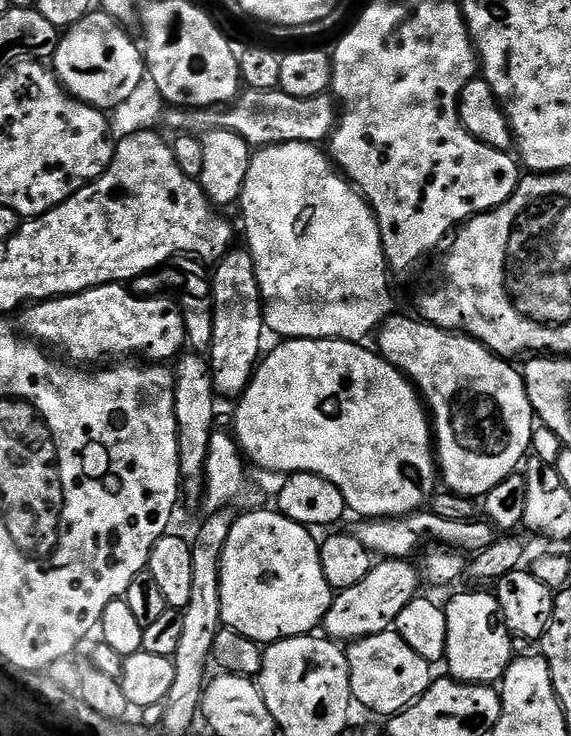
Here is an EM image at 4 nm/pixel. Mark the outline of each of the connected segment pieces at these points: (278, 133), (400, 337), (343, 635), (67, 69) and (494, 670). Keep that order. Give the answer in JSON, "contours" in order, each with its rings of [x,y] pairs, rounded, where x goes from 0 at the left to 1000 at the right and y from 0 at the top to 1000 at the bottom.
{"contours":[[[[427,122],[412,140],[391,149],[338,149],[327,144],[301,144],[285,154],[284,163],[287,168],[294,167],[308,182],[343,182],[352,177],[394,174],[417,182],[436,198],[448,201],[501,193],[536,193],[560,198],[580,186],[592,167],[592,141],[574,128],[550,133],[515,133],[489,122]]],[[[688,427],[665,442],[664,482],[681,489],[729,523],[729,531],[753,561],[760,577],[760,618],[776,662],[779,658],[785,662],[779,664],[800,674],[846,677],[919,629],[932,606],[935,561],[921,535],[916,510],[905,501],[902,505],[888,488],[865,482],[828,457],[806,448],[783,451],[778,446],[722,429]]],[[[667,760],[651,770],[648,780],[641,780],[641,785],[634,785],[634,791],[627,791],[627,796],[597,799],[583,808],[578,829],[567,837],[566,857],[590,872],[622,872],[643,864],[678,859],[692,849],[697,834],[704,834],[704,829],[711,829],[711,823],[720,815],[730,814],[734,804],[729,803],[734,799],[736,783],[729,779],[722,764],[713,760]]],[[[163,14],[151,24],[138,27],[130,37],[107,48],[95,77],[95,96],[124,130],[177,149],[201,149],[231,130],[256,103],[256,88],[243,58],[240,56],[236,58],[222,43],[226,42],[201,24],[177,14]]],[[[806,804],[786,821],[776,822],[781,834],[781,883],[778,897],[790,923],[807,929],[874,931],[897,898],[900,865],[883,848],[876,819],[855,804]]]]}

